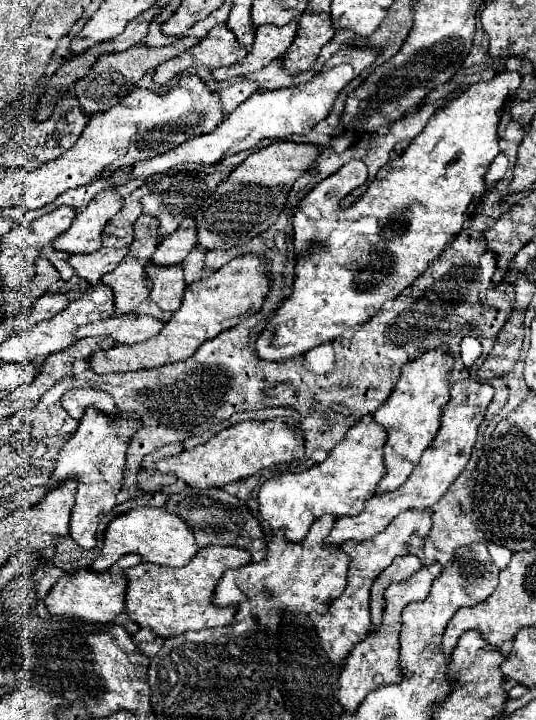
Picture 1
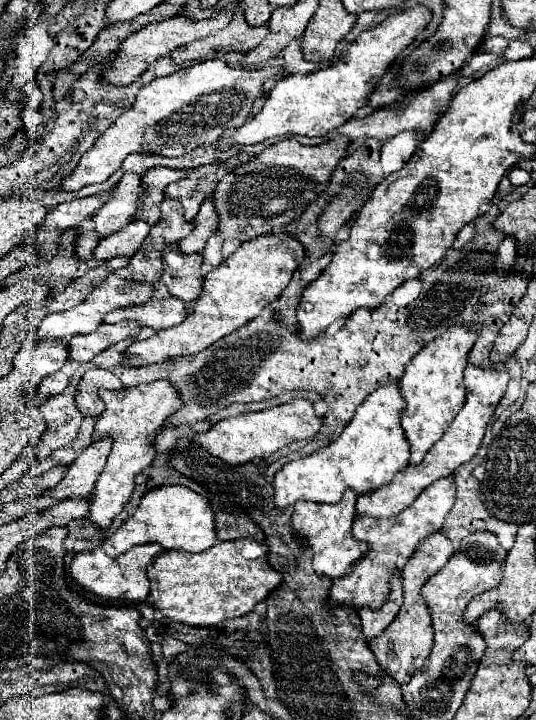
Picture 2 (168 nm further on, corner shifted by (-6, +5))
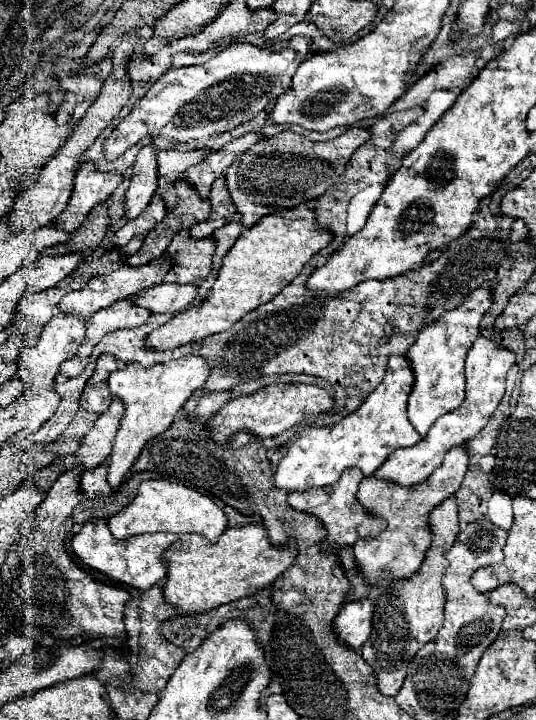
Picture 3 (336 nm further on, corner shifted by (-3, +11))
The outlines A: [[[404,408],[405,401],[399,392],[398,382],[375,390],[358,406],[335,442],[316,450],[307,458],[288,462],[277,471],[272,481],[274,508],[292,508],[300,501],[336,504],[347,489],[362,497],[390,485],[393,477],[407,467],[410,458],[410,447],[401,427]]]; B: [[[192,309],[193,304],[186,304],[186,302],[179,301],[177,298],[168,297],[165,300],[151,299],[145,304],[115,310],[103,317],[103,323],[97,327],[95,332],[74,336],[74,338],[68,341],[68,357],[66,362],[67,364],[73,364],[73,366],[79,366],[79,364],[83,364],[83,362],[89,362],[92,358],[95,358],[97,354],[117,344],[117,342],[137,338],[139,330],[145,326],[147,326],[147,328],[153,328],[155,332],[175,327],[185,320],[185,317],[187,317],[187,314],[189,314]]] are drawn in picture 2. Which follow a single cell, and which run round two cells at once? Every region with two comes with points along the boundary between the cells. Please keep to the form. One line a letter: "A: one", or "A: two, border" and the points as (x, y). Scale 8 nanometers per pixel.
A: one
B: two, border (103, 323), (133, 320), (141, 327)

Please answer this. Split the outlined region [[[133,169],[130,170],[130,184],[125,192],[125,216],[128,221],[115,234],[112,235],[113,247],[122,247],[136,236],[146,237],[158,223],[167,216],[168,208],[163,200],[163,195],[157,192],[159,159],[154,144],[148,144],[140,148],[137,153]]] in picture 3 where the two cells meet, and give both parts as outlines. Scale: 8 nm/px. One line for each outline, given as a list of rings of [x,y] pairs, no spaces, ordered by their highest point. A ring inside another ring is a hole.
[[[154,144],[140,148],[133,169],[130,170],[130,184],[125,192],[125,216],[133,220],[147,208],[157,192],[159,159]]]
[[[156,192],[147,208],[137,218],[129,220],[112,235],[113,247],[122,247],[136,236],[146,237],[167,216],[168,208],[163,195]]]

